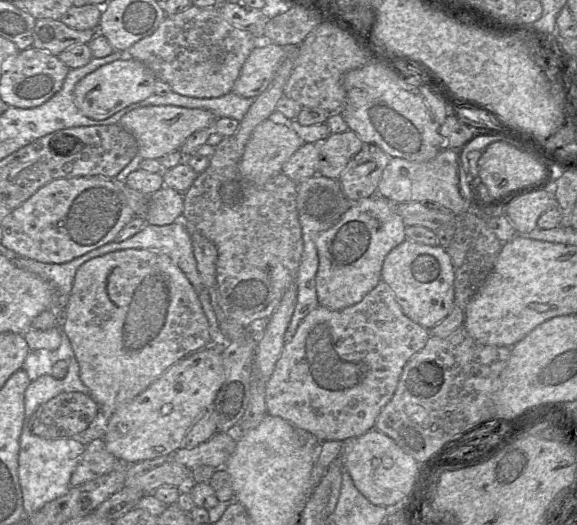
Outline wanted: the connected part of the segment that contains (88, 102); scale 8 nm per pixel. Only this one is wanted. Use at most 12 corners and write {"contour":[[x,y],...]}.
{"contour":[[126,51],[82,78],[74,103],[106,119],[155,94],[153,72]]}

